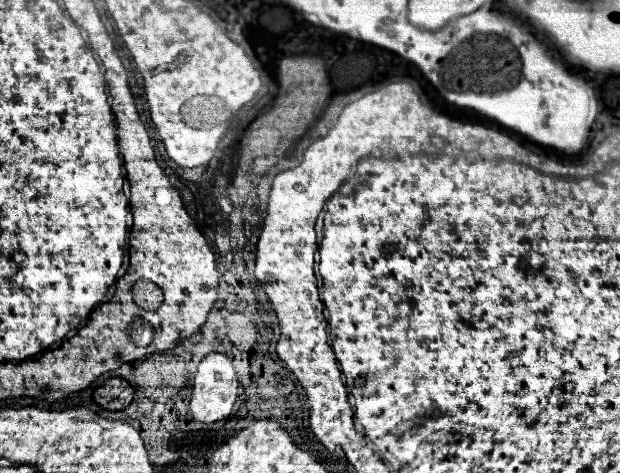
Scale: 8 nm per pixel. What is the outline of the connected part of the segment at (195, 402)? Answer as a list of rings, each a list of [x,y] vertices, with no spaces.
[[[211,352],[197,368],[189,412],[197,422],[217,422],[231,414],[239,382],[231,360],[225,354]]]

